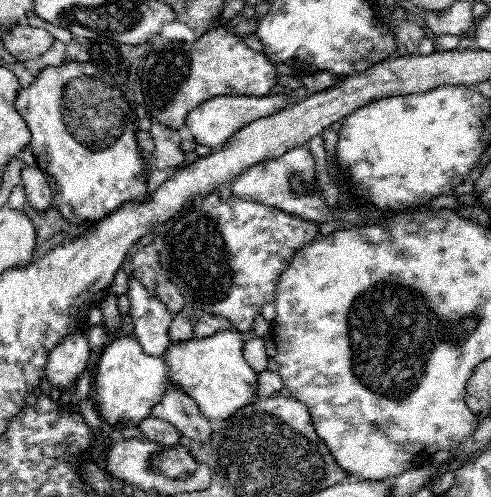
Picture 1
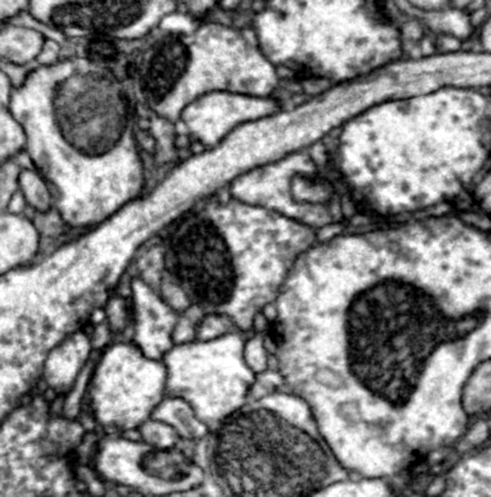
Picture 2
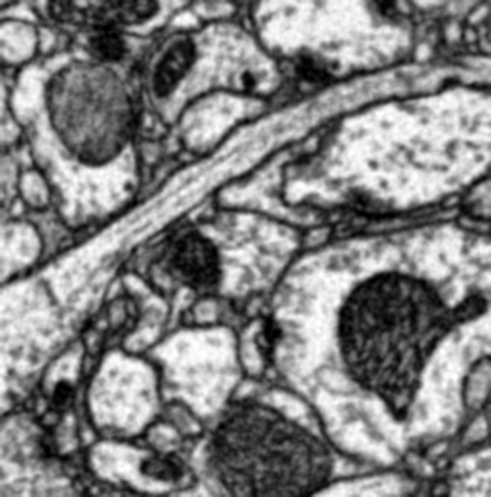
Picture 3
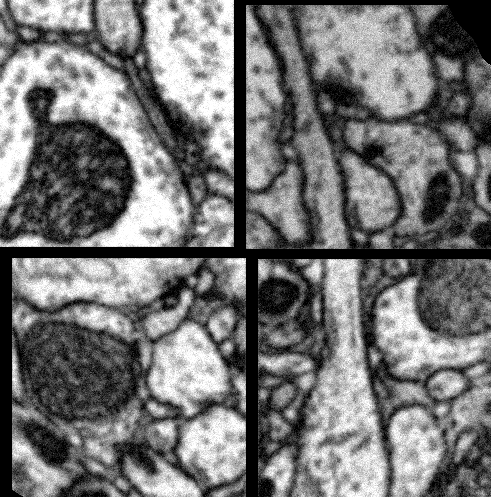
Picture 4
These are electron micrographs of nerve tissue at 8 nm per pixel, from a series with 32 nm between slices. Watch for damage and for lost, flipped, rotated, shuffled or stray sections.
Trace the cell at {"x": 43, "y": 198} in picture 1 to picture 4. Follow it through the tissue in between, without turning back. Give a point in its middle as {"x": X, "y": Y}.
{"x": 445, "y": 385}

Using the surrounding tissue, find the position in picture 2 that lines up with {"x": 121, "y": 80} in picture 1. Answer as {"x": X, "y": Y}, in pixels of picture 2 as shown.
{"x": 118, "y": 77}

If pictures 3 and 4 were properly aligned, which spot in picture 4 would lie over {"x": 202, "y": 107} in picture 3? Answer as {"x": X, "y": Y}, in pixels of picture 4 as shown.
{"x": 386, "y": 198}

